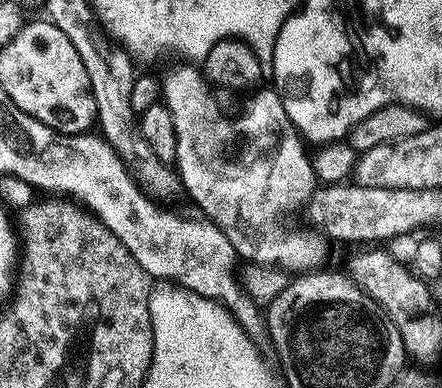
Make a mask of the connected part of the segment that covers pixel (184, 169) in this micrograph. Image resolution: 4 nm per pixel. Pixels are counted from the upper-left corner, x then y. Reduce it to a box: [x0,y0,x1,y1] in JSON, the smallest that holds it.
[161,62,327,274]

